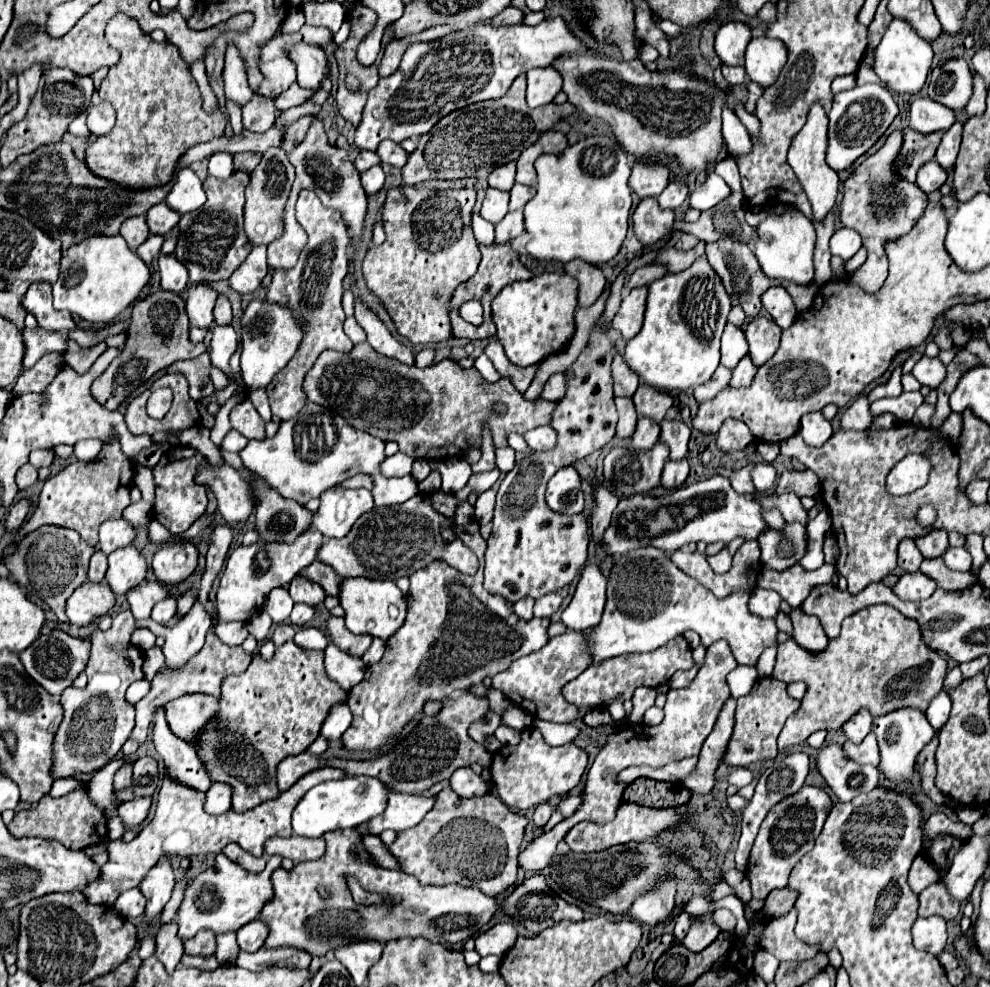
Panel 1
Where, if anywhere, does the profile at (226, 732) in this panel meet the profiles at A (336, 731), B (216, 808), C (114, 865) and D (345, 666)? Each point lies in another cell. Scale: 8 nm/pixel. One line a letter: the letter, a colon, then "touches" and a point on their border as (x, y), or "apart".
A: touches (328, 714)
B: touches (231, 790)
C: touches (257, 805)
D: touches (328, 675)

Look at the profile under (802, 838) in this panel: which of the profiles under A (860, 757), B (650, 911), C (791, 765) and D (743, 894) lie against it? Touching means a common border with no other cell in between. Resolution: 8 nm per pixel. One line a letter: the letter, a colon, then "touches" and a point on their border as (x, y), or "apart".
A: apart
B: apart
C: touches (762, 822)
D: touches (749, 883)

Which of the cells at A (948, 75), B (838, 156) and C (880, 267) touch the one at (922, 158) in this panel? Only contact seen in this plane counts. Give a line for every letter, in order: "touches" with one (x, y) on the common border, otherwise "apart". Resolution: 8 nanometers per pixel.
A: apart
B: apart
C: touches (896, 160)

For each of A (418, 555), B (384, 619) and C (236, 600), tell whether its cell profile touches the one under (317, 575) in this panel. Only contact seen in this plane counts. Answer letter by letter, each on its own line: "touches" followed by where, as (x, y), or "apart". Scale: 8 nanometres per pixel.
A: touches (331, 566)
B: touches (338, 587)
C: touches (306, 566)

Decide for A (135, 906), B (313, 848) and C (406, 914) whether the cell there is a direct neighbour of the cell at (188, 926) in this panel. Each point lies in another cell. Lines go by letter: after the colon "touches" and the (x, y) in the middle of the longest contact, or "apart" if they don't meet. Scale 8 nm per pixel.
A: apart
B: touches (275, 854)
C: touches (273, 890)

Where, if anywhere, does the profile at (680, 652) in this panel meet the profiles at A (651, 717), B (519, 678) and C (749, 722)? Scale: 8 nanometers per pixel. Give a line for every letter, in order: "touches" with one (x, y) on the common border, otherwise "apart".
A: apart
B: touches (567, 683)
C: apart

